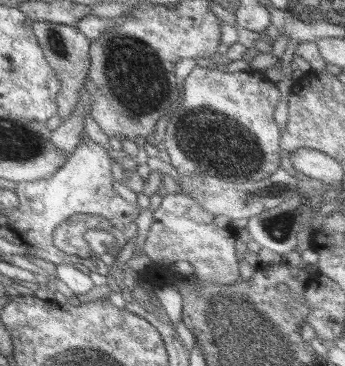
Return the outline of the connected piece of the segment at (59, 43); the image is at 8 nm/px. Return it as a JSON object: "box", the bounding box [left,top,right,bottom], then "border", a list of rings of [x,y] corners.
{"box":[32,21,91,120],"border":[[[36,21],[32,24],[33,32],[39,41],[40,47],[50,64],[54,75],[60,79],[60,92],[56,99],[60,120],[70,118],[72,110],[76,108],[79,93],[82,91],[86,77],[88,77],[89,45],[91,40],[76,26]]]}

